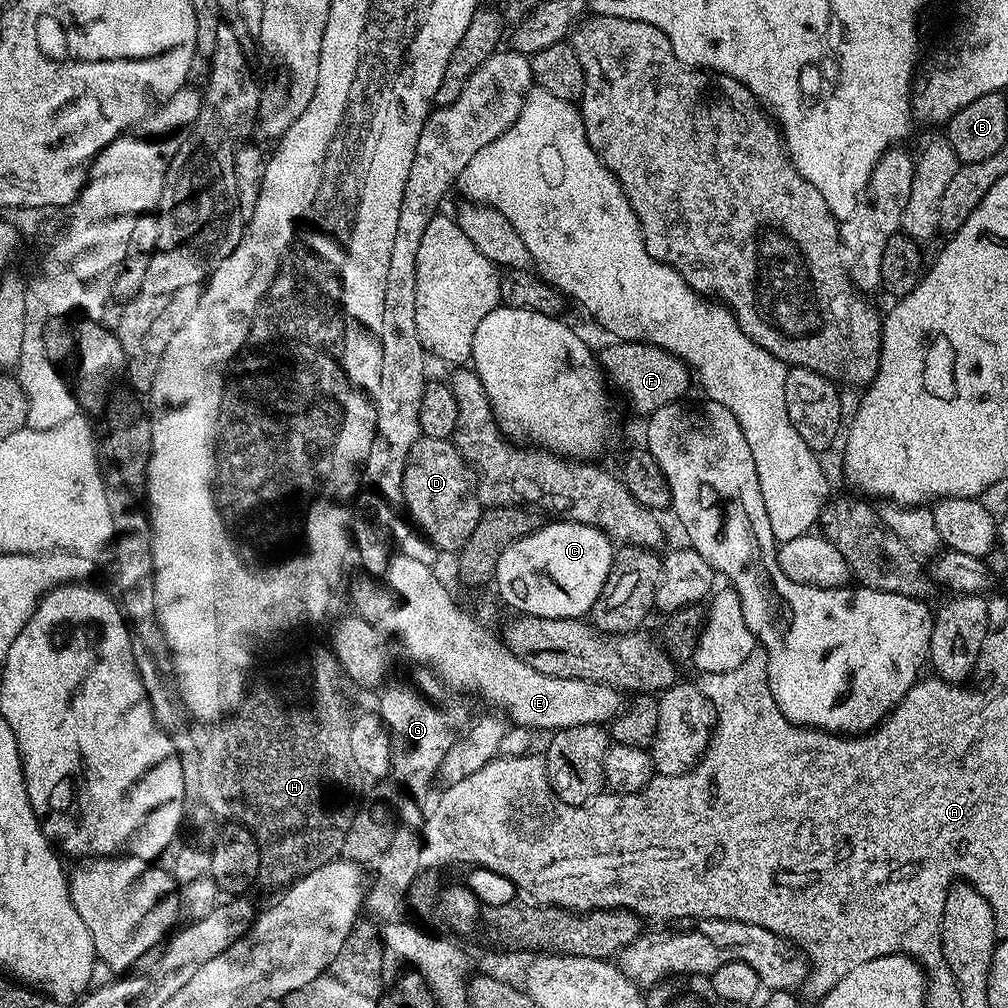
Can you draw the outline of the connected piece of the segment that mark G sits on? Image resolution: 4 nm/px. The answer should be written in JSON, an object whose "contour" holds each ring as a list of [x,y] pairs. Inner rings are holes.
{"contour":[[[396,684],[388,688],[380,696],[379,719],[385,728],[388,729],[390,737],[390,760],[393,760],[392,772],[404,783],[405,790],[411,798],[404,799],[397,803],[397,825],[393,841],[384,851],[384,854],[373,863],[372,870],[375,870],[374,882],[370,884],[369,890],[365,893],[365,911],[370,912],[375,921],[379,923],[399,923],[406,910],[411,895],[413,884],[419,879],[422,872],[421,846],[423,844],[423,828],[426,814],[417,800],[424,799],[432,788],[433,782],[437,779],[442,760],[446,757],[444,751],[444,736],[440,736],[440,716],[436,716],[437,705],[426,702],[425,697],[408,684]]]}

